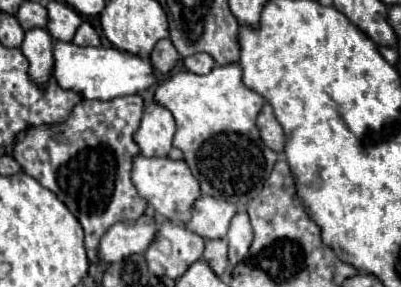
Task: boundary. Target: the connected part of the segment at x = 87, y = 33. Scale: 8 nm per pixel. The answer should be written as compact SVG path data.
M83 22L77 28L77 34L73 36L73 44L77 44L77 46L99 46L101 42L99 42L99 36L93 30L93 26L89 22Z

